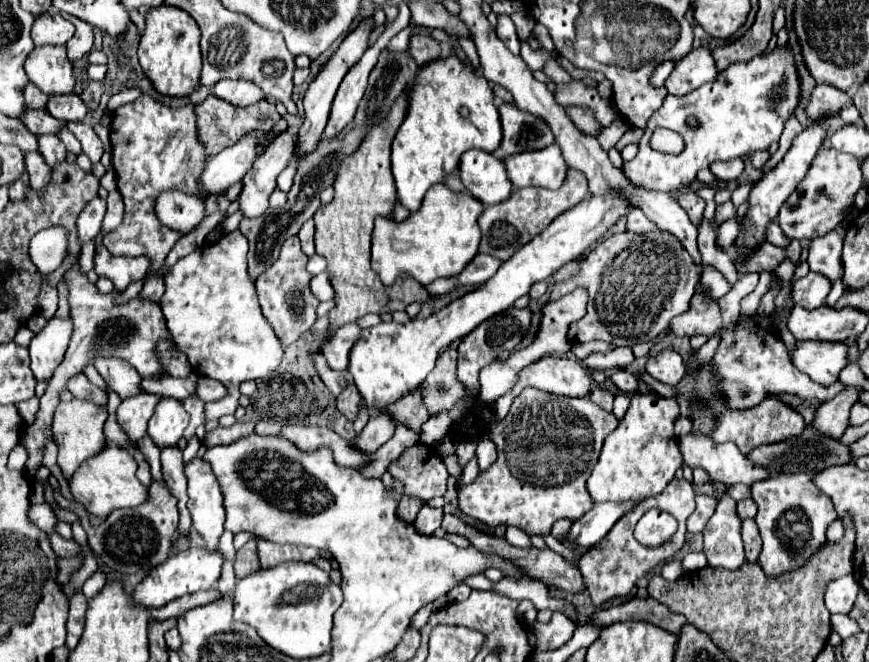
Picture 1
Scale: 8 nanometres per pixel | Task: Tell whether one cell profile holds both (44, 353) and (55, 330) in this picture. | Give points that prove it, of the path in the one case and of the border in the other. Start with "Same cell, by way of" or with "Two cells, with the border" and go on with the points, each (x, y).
Same cell, by way of (46, 342)

